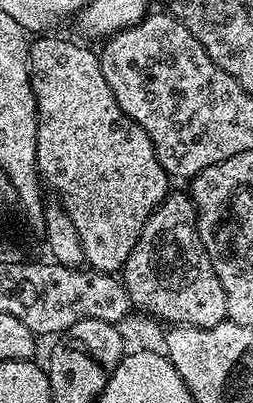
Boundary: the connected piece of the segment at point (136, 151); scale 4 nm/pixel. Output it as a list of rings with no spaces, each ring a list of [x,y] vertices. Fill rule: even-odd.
[[[38,36],[30,42],[30,83],[34,89],[34,99],[38,105],[38,139],[36,140],[36,156],[38,157],[38,173],[41,181],[47,187],[50,186],[58,193],[61,210],[64,211],[76,226],[76,232],[83,246],[83,256],[93,269],[107,272],[121,271],[125,266],[148,216],[154,209],[165,200],[168,191],[171,189],[171,179],[164,172],[156,152],[152,148],[152,140],[148,140],[148,132],[140,128],[126,117],[126,114],[116,104],[116,96],[112,96],[112,88],[108,88],[108,80],[104,80],[104,72],[100,68],[100,60],[95,51],[90,51],[88,47],[81,46],[78,42],[69,42],[66,38],[50,38],[54,36]]]

